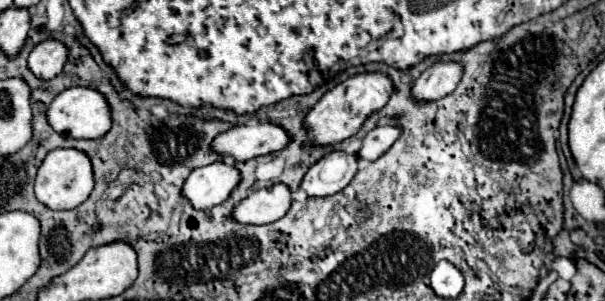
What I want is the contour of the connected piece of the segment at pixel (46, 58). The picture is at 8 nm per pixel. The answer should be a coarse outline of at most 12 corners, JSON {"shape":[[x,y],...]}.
{"shape":[[46,40],[34,46],[28,68],[40,80],[62,72],[68,48]]}

